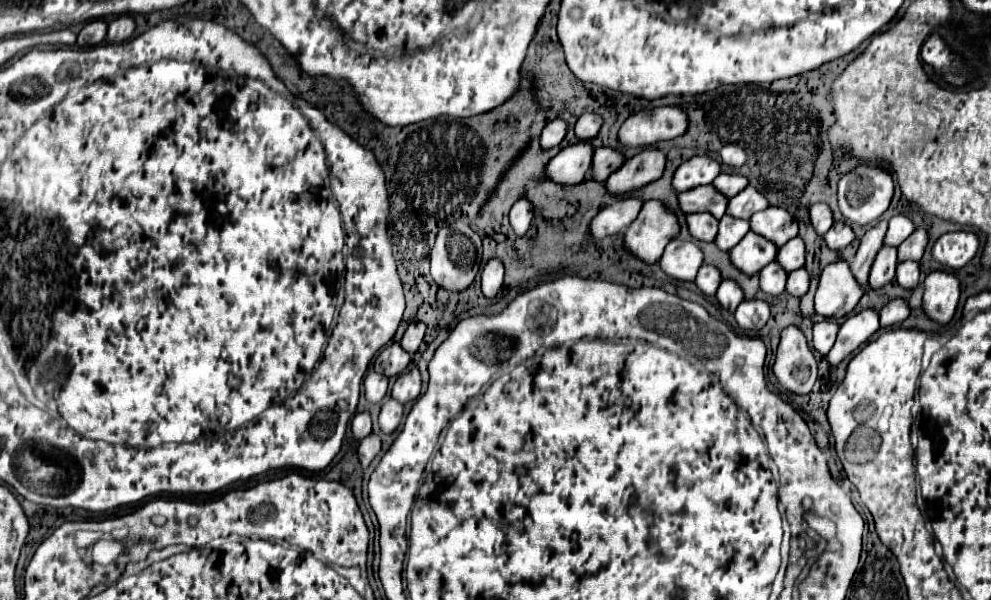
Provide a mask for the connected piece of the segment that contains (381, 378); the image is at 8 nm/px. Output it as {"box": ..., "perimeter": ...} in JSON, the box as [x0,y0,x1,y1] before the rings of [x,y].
{"box":[364,370,388,402],"perimeter":[[[370,370],[364,378],[364,394],[368,402],[380,402],[386,396],[388,390],[388,378],[384,374],[378,374],[374,370]]]}

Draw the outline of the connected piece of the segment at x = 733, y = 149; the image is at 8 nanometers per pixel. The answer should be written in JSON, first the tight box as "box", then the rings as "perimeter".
{"box":[720,146,746,168],"perimeter":[[[724,146],[720,150],[720,156],[722,156],[724,164],[736,166],[736,168],[740,168],[746,162],[746,152],[740,146]]]}

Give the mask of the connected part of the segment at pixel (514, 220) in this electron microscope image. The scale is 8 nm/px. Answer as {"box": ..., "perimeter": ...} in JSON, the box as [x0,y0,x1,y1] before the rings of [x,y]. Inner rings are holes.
{"box":[510,198,534,236],"perimeter":[[[520,198],[520,202],[514,202],[514,206],[510,210],[510,224],[518,236],[528,232],[532,216],[534,216],[532,204],[526,198]]]}

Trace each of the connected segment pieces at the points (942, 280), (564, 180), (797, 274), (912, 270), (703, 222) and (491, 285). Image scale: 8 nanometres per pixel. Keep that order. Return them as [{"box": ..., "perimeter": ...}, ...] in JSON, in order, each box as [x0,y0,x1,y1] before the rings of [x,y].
[{"box":[924,270,960,324],"perimeter":[[[934,270],[924,280],[924,312],[940,322],[946,324],[952,320],[954,310],[960,298],[960,282],[952,272]]]},{"box":[546,142,594,184],"perimeter":[[[578,142],[562,148],[546,166],[546,176],[558,184],[580,184],[592,166],[594,148],[590,142]]]},{"box":[786,268,810,296],"perimeter":[[[800,268],[800,270],[794,270],[788,274],[788,284],[786,284],[786,292],[792,294],[792,296],[804,296],[808,292],[808,286],[810,286],[810,274]]]},{"box":[896,262,920,290],"perimeter":[[[900,262],[896,270],[896,280],[900,282],[902,288],[914,290],[918,286],[918,274],[920,274],[918,262]]]},{"box":[686,212,718,242],"perimeter":[[[696,212],[696,214],[688,214],[686,216],[688,222],[688,230],[696,240],[702,242],[714,242],[716,234],[718,234],[718,220],[710,214],[710,212]]]},{"box":[482,258,504,298],"perimeter":[[[490,258],[482,268],[482,292],[486,298],[494,298],[504,282],[504,264],[500,258]]]}]

